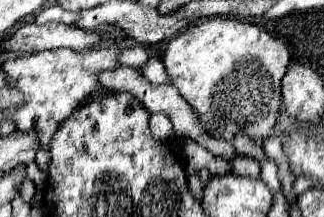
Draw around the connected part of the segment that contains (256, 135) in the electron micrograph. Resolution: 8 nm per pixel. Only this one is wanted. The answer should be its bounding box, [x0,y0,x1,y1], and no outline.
[163,17,291,143]

